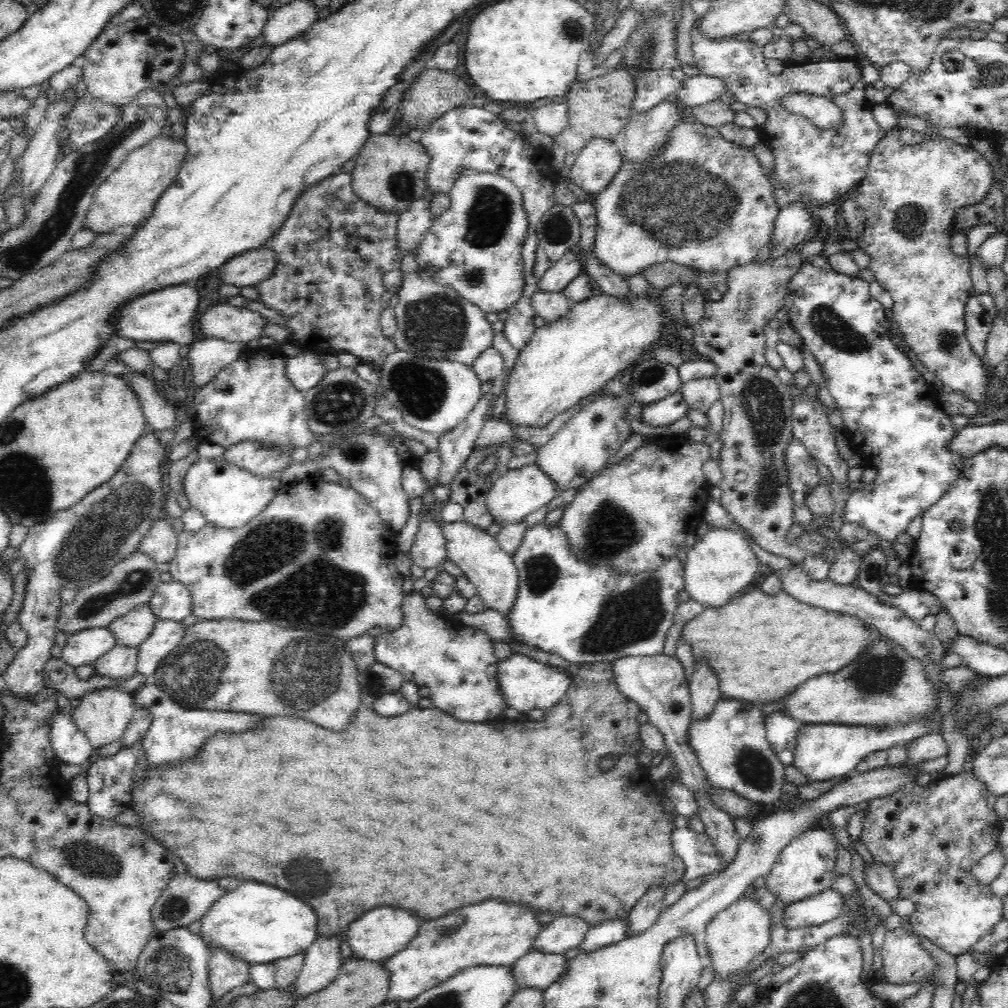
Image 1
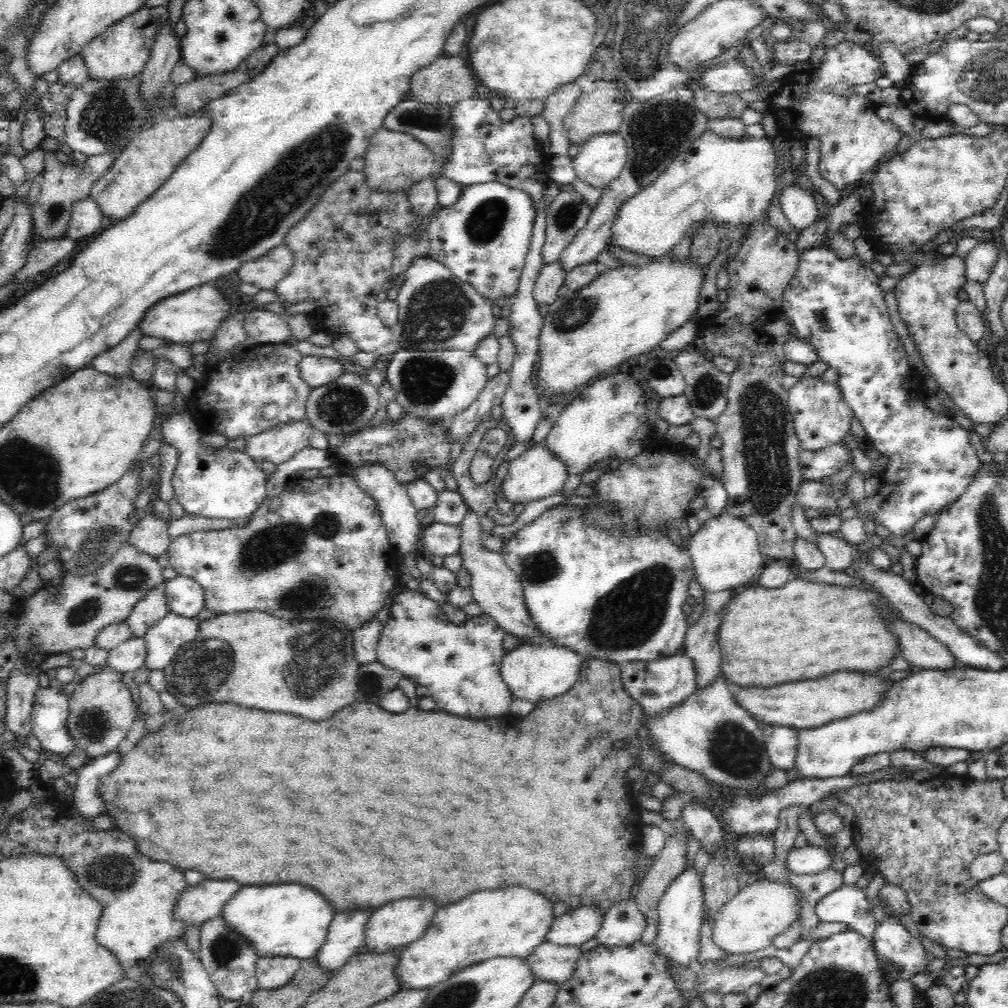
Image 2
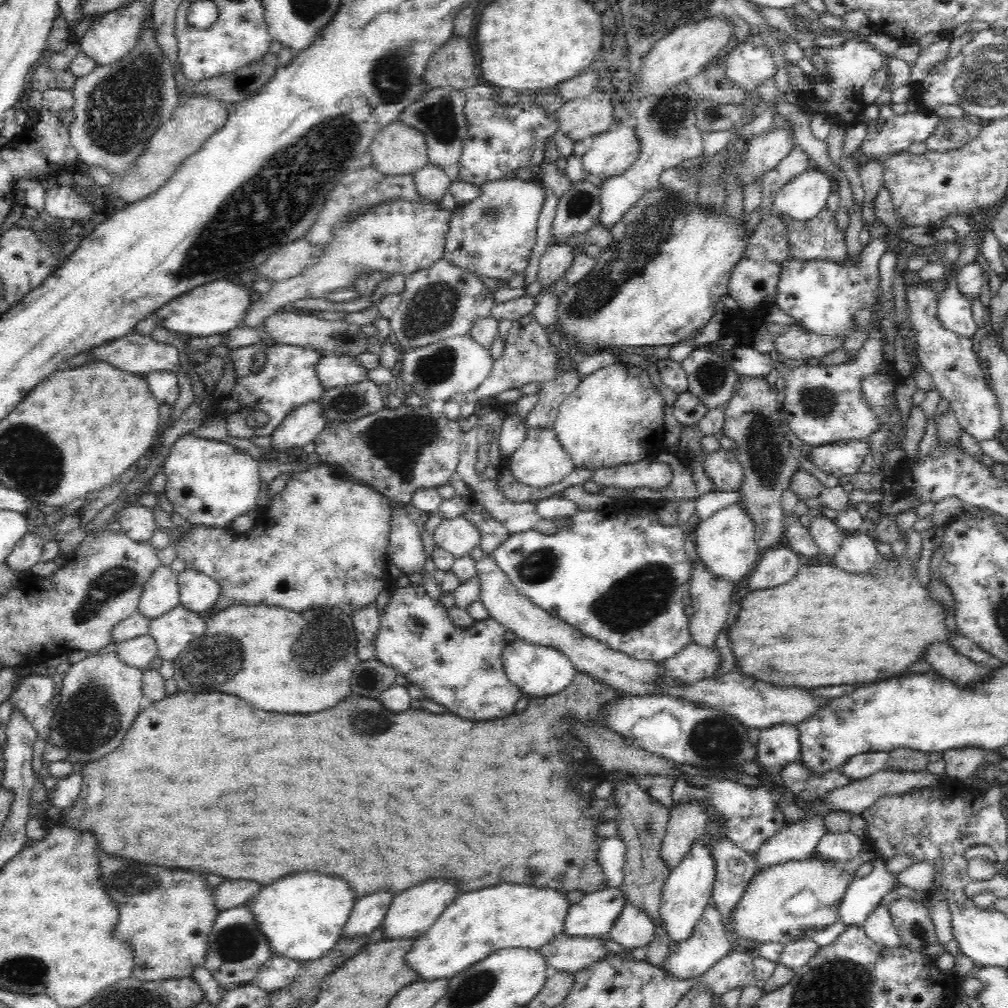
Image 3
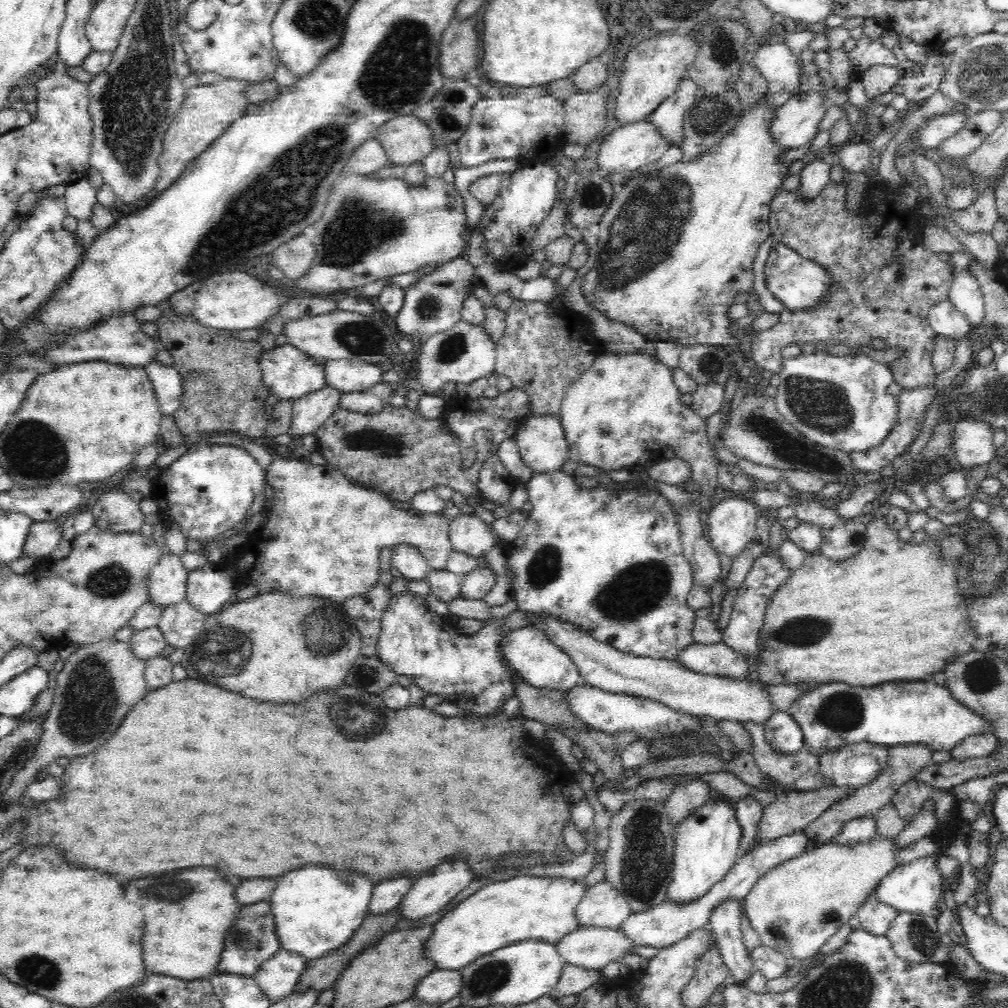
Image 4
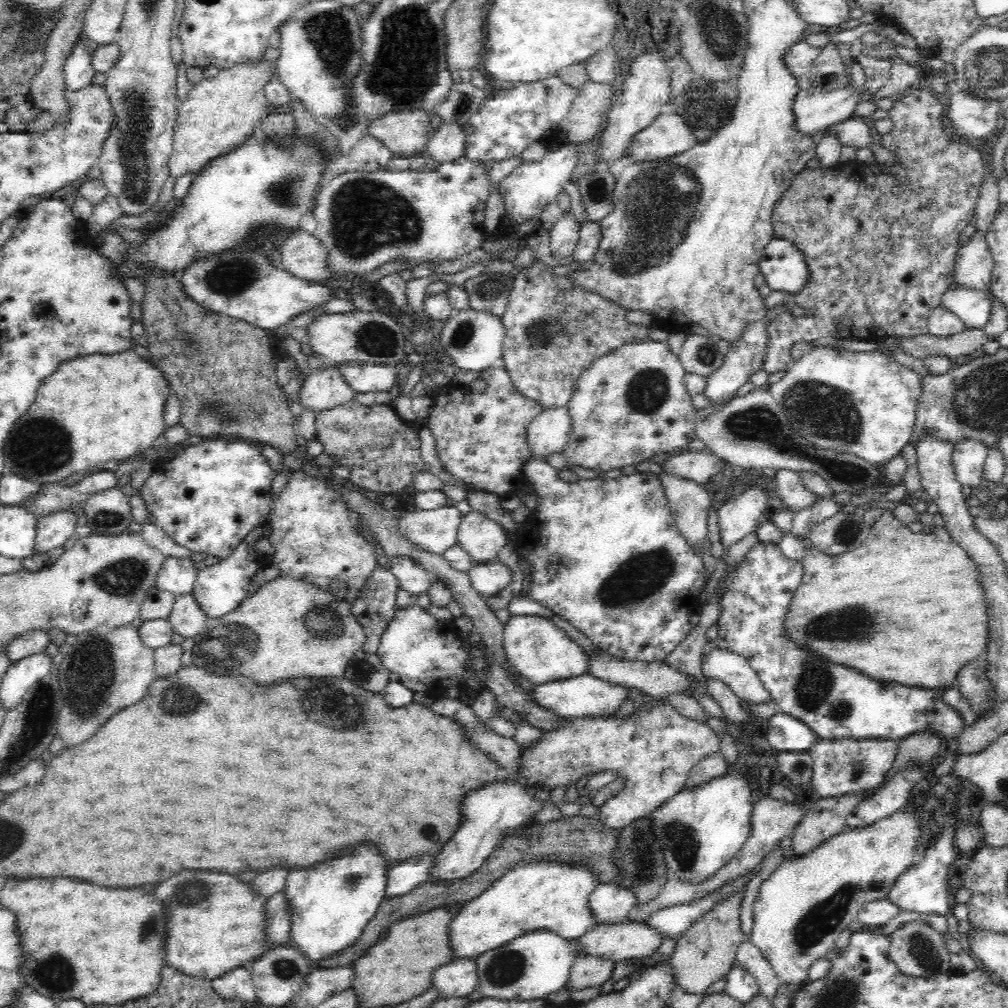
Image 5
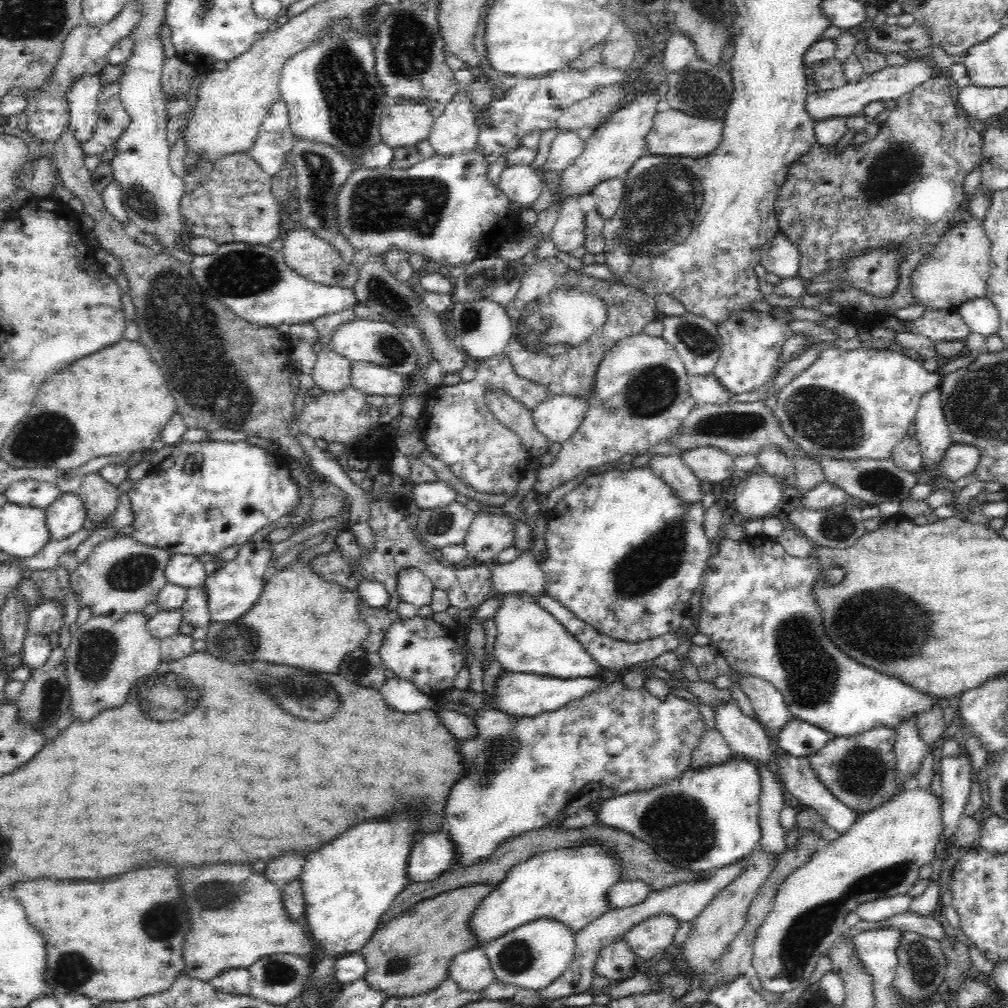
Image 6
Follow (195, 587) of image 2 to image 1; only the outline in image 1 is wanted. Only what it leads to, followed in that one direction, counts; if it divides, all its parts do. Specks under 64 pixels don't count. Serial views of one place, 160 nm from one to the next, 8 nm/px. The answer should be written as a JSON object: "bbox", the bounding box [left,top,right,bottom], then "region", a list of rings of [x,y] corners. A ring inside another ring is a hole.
{"bbox":[148,581,192,623],"region":[[[180,581],[160,583],[151,598],[148,607],[156,615],[156,620],[167,620],[179,623],[192,610],[192,599],[186,585]]]}

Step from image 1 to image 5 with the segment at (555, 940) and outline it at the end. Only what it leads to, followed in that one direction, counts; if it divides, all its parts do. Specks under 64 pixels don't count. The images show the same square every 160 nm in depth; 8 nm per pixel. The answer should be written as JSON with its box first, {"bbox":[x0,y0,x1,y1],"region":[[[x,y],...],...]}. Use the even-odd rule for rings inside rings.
{"bbox":[589,883,636,925],"region":[[[600,883],[589,894],[589,910],[600,924],[614,925],[628,921],[630,910],[635,908],[636,896],[619,885]]]}

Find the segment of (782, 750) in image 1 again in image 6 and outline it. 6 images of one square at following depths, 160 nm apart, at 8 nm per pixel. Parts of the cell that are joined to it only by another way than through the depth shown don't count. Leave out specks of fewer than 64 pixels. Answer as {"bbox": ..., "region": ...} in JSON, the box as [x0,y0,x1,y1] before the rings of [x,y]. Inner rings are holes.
{"bbox":[774,717,832,757],"region":[[[795,717],[786,720],[786,724],[774,735],[780,750],[800,757],[818,752],[832,737],[824,729]]]}

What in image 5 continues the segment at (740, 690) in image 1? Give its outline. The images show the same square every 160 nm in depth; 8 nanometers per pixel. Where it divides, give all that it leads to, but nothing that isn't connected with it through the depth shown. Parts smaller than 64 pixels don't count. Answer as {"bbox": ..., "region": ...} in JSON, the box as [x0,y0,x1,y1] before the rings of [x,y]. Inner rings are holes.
{"bbox":[784,505,988,690],"region":[[[884,505],[884,512],[871,526],[868,539],[856,550],[844,552],[837,556],[827,556],[808,545],[802,560],[804,574],[784,616],[784,635],[796,632],[796,640],[804,640],[804,648],[812,648],[812,652],[820,652],[820,656],[828,656],[828,660],[840,660],[840,664],[852,664],[852,668],[860,668],[860,672],[868,672],[868,677],[880,682],[896,682],[908,687],[944,690],[956,686],[956,674],[976,656],[985,653],[988,630],[986,630],[986,604],[984,604],[983,584],[978,584],[979,568],[975,560],[970,560],[965,550],[951,537],[948,530],[941,526],[933,528],[930,533],[914,533],[902,525],[893,515],[892,505]]]}

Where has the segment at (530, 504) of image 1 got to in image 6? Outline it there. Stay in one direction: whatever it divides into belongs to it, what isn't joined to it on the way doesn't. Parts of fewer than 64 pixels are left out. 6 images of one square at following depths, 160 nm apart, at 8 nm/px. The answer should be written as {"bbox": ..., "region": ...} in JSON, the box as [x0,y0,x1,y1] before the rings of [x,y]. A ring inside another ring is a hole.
{"bbox":[531,395,587,445],"region":[[[554,395],[538,405],[531,418],[549,445],[562,445],[576,433],[584,421],[587,408],[587,401],[583,397]]]}

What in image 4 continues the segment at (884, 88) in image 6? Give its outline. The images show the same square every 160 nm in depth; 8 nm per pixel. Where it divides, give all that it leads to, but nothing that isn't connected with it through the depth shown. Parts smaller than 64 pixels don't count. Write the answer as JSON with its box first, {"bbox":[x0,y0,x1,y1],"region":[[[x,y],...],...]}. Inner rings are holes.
{"bbox":[768,90,827,149],"region":[[[814,90],[785,97],[768,126],[772,141],[784,149],[800,148],[818,133],[818,122],[827,108],[824,97]]]}

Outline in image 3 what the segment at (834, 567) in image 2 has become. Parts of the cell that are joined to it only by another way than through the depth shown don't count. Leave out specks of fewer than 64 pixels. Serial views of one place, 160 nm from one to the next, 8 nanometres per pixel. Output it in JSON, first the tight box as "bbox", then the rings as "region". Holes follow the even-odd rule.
{"bbox":[809,515,845,562],"region":[[[830,515],[812,517],[809,531],[818,546],[821,557],[829,559],[830,562],[836,558],[842,542],[844,542],[845,533],[837,527],[833,517]]]}

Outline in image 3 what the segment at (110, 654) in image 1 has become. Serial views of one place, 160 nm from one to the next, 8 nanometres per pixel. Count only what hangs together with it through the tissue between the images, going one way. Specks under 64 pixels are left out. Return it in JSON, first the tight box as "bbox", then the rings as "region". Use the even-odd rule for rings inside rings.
{"bbox":[116,634,156,670],"region":[[[149,634],[116,644],[116,657],[122,663],[145,670],[156,657],[156,643]]]}

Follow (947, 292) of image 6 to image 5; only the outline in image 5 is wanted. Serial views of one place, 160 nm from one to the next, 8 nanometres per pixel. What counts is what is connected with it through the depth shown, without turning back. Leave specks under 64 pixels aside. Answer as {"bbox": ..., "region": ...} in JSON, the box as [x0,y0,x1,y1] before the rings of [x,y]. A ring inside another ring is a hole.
{"bbox":[952,232,994,291],"region":[[[975,232],[972,238],[957,249],[952,286],[987,291],[991,287],[993,266],[994,261],[988,250],[987,240]]]}

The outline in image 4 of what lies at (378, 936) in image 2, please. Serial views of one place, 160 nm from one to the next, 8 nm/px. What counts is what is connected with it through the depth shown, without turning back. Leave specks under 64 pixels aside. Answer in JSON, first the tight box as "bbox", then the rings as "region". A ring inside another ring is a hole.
{"bbox":[398,862,470,921],"region":[[[444,862],[432,876],[418,878],[398,906],[401,920],[420,921],[442,911],[470,882],[470,868],[462,862]]]}

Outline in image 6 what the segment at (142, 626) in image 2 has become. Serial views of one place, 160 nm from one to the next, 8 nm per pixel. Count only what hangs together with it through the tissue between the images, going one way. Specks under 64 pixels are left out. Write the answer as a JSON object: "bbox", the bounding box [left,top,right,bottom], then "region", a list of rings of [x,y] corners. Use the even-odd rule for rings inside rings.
{"bbox":[164,555,206,588],"region":[[[172,555],[164,570],[166,582],[182,588],[194,588],[203,584],[206,578],[204,565],[192,555]]]}

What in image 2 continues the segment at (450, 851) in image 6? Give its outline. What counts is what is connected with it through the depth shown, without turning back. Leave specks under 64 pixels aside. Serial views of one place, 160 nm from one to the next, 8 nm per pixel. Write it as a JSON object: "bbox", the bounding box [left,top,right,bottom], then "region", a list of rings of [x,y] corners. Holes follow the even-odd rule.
{"bbox":[313,910,374,974],"region":[[[356,910],[335,914],[328,928],[325,942],[313,959],[322,971],[336,974],[357,955],[358,947],[364,943],[366,922],[374,910]]]}

